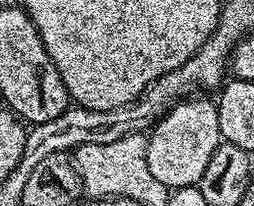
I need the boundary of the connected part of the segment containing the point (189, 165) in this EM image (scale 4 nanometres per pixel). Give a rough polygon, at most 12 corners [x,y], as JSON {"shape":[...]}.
{"shape":[[183,99],[147,135],[153,177],[193,187],[221,142],[216,100]]}

